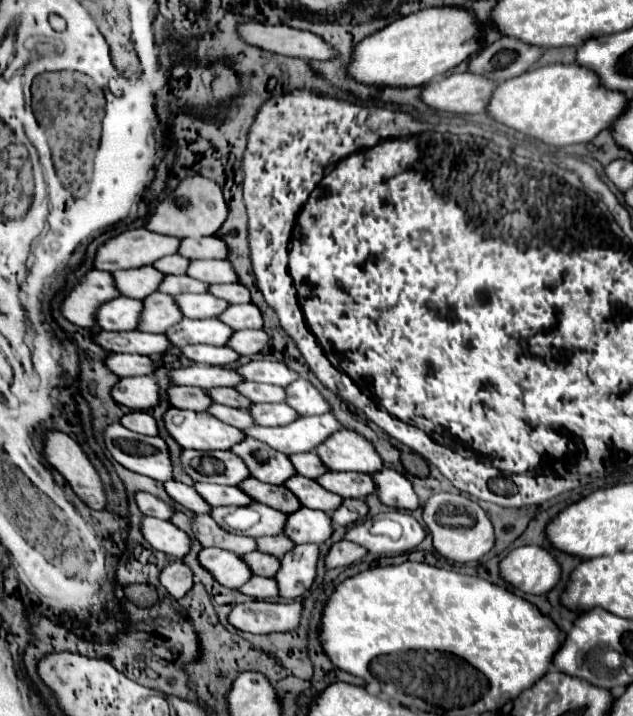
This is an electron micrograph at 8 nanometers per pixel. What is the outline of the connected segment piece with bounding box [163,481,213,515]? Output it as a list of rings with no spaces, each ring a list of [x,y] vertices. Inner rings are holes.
[[[167,481],[163,485],[165,485],[165,491],[171,495],[171,499],[177,501],[179,505],[183,505],[185,509],[191,509],[191,511],[201,513],[201,515],[211,513],[213,507],[193,487],[189,487],[185,483],[179,483],[179,481]]]

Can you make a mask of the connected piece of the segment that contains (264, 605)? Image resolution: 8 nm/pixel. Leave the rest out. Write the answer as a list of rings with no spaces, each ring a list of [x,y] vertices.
[[[247,601],[235,605],[229,613],[229,623],[247,633],[289,633],[299,627],[303,605]]]

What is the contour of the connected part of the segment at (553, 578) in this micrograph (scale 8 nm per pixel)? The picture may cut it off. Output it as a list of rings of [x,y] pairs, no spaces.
[[[545,547],[513,549],[499,565],[507,583],[531,595],[547,595],[561,581],[561,565]]]

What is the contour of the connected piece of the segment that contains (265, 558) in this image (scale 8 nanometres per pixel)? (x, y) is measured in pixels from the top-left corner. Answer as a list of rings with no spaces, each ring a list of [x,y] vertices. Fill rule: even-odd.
[[[253,551],[249,555],[243,557],[247,565],[251,565],[255,575],[265,575],[265,577],[275,577],[277,571],[281,569],[281,559],[269,553],[261,553],[261,551]]]

